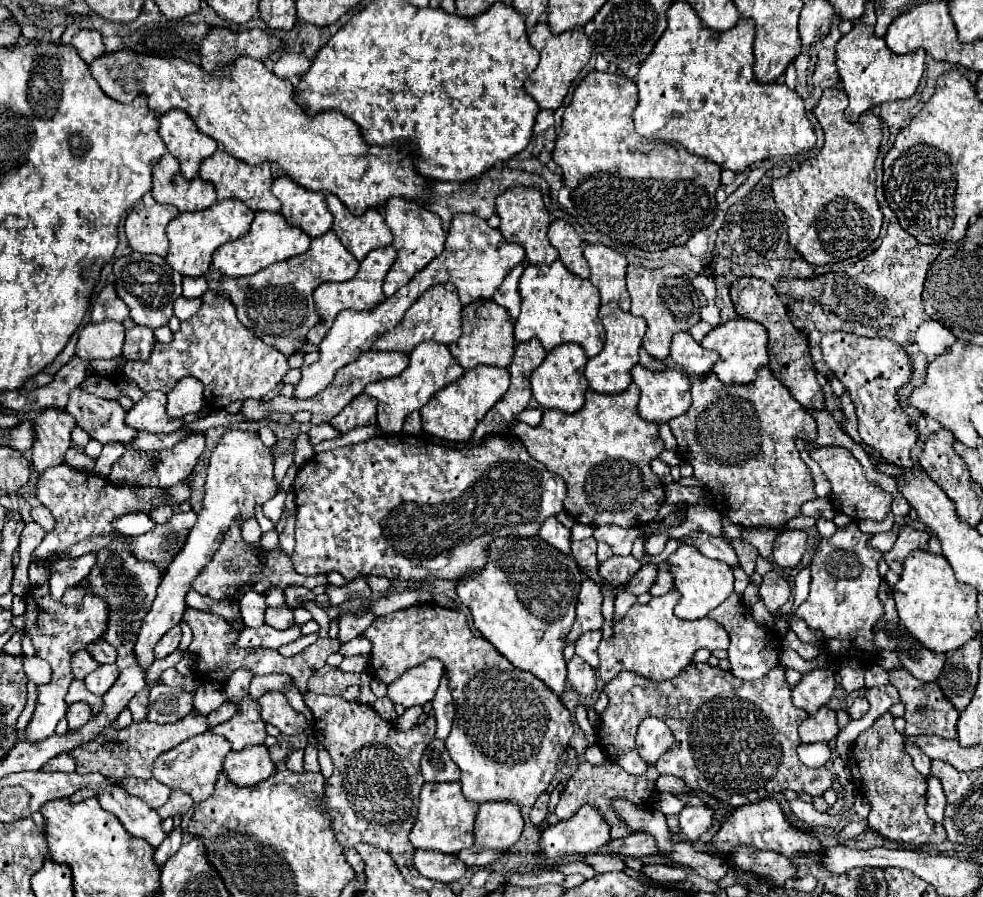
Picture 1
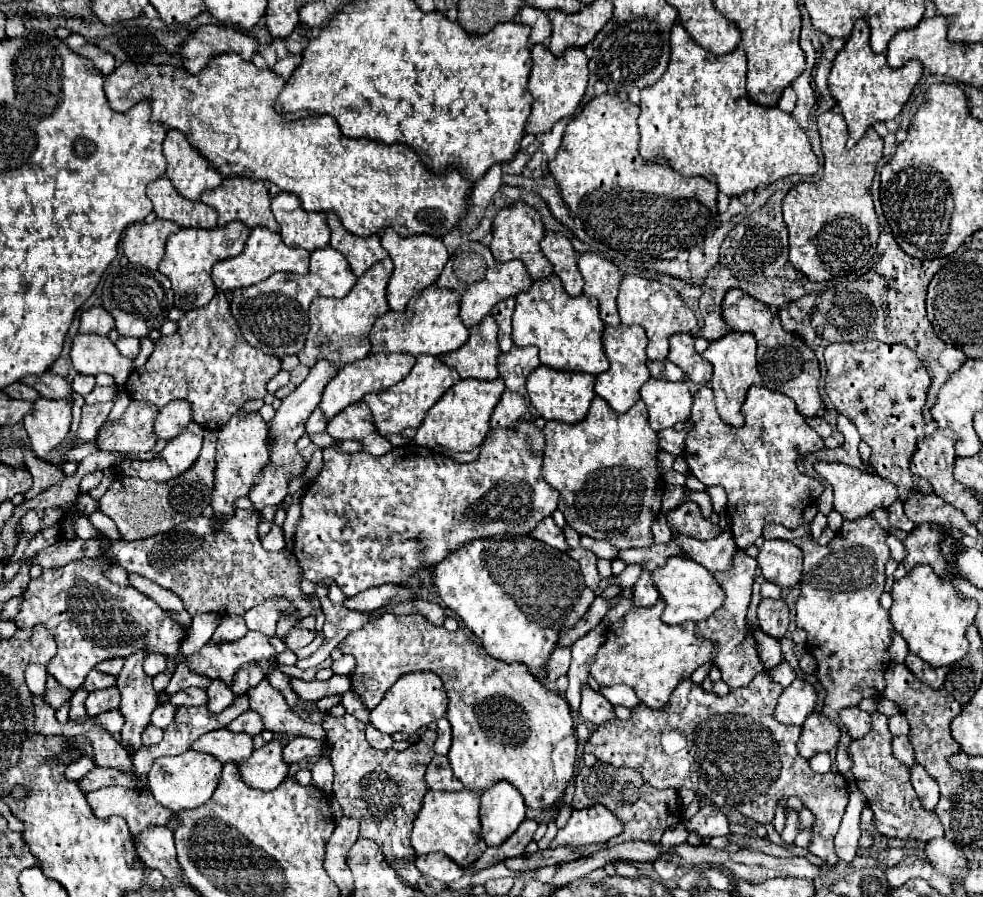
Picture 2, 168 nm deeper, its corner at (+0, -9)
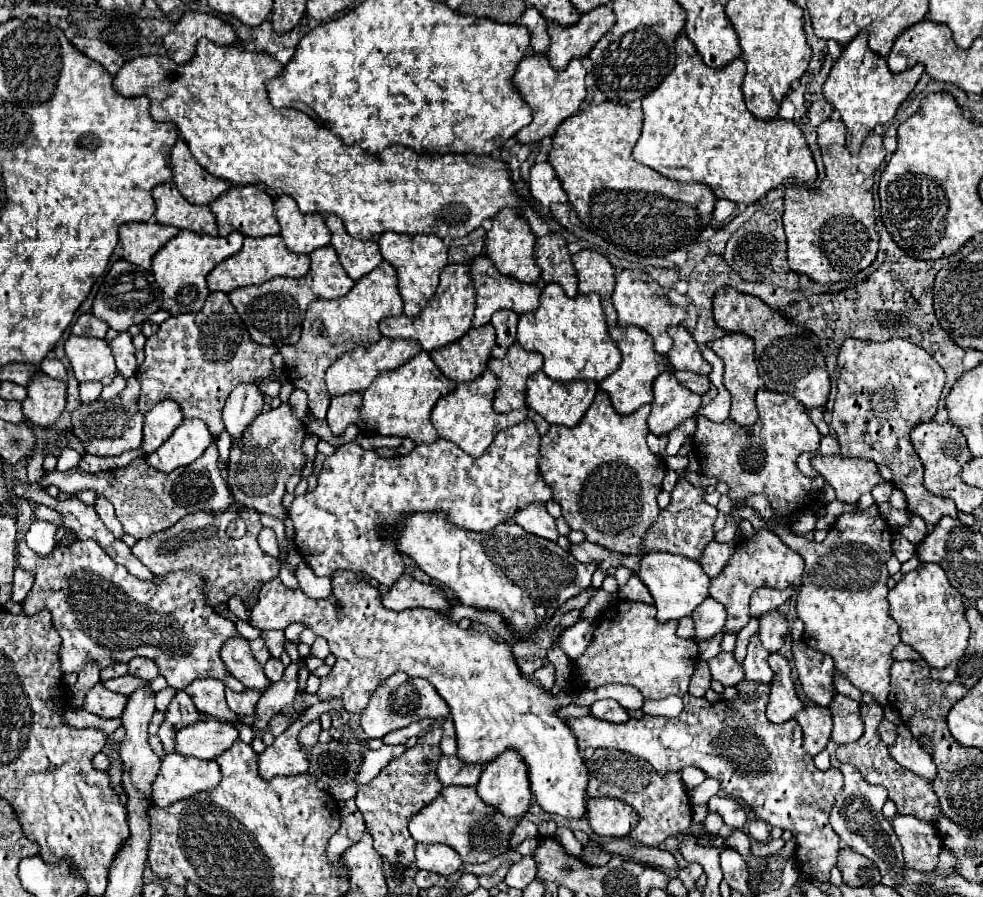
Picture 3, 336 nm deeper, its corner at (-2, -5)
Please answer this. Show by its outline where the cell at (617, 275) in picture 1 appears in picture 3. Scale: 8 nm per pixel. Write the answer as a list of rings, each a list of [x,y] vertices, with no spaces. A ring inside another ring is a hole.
[[[584,249],[572,255],[572,265],[578,275],[578,293],[598,293],[606,321],[610,327],[616,325],[618,313],[610,301],[614,291],[614,267],[598,251]]]

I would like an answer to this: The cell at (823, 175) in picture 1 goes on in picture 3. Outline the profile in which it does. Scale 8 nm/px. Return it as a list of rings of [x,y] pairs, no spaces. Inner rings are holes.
[[[826,119],[818,127],[816,135],[826,167],[826,177],[820,187],[816,188],[786,185],[784,231],[788,241],[790,269],[798,275],[808,275],[812,281],[826,285],[850,281],[856,273],[870,267],[876,259],[878,233],[874,223],[872,185],[876,169],[884,163],[886,149],[882,145],[882,135],[872,131],[866,143],[862,143],[860,153],[850,155],[844,145],[846,129],[842,121]]]

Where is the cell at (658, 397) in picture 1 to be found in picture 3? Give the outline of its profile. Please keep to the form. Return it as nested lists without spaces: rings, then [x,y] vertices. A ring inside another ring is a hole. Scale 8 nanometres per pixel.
[[[666,371],[654,381],[654,401],[648,427],[654,435],[668,435],[684,419],[696,415],[700,405],[702,395],[690,391]]]

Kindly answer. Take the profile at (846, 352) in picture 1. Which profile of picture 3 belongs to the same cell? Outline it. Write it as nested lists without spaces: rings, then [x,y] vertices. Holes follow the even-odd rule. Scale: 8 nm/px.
[[[846,339],[838,353],[838,395],[832,411],[832,429],[844,457],[872,459],[892,471],[892,483],[906,495],[908,511],[936,525],[940,517],[958,517],[952,499],[936,497],[922,485],[922,461],[910,443],[910,431],[936,415],[946,375],[938,363],[906,339],[884,343]]]

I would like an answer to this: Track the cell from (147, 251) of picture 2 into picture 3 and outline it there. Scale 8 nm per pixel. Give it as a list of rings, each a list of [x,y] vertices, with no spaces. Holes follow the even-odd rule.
[[[156,221],[126,223],[118,229],[120,245],[124,249],[122,257],[136,267],[150,269],[154,253],[164,247],[176,233],[176,227],[164,227]]]

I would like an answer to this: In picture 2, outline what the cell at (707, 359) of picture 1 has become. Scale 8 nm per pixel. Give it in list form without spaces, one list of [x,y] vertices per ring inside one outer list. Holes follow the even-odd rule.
[[[676,333],[670,337],[668,359],[676,363],[690,381],[706,385],[712,379],[712,363],[706,361],[694,349],[694,337],[690,333]]]

